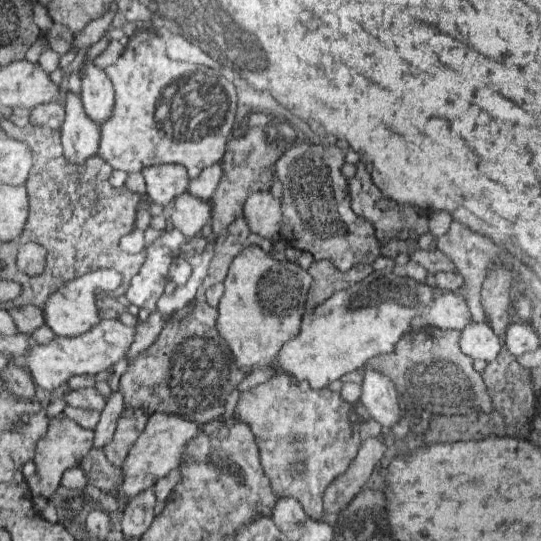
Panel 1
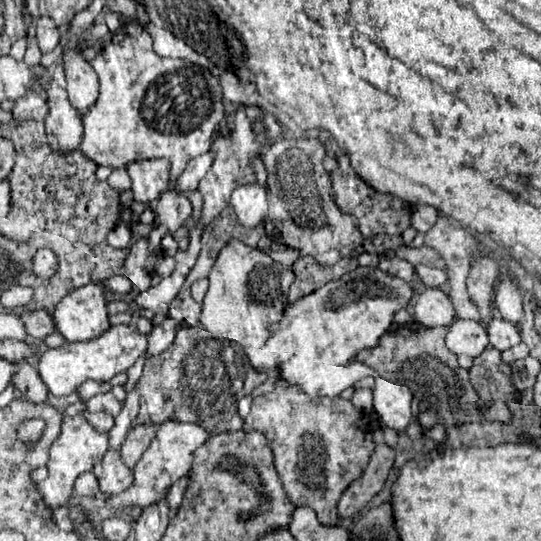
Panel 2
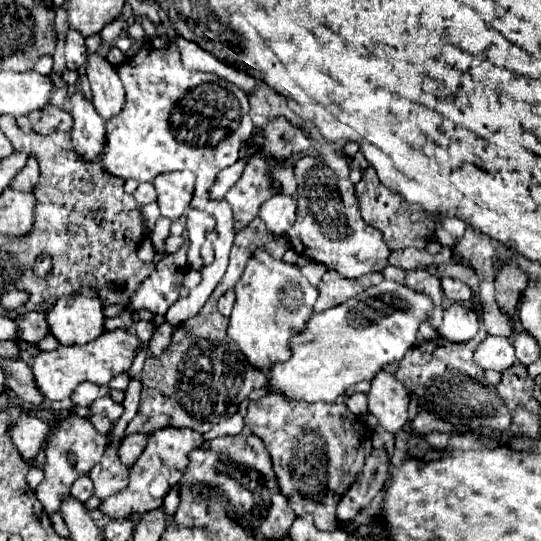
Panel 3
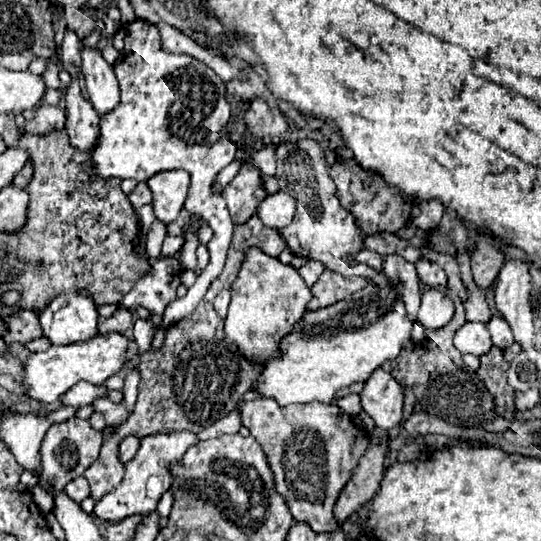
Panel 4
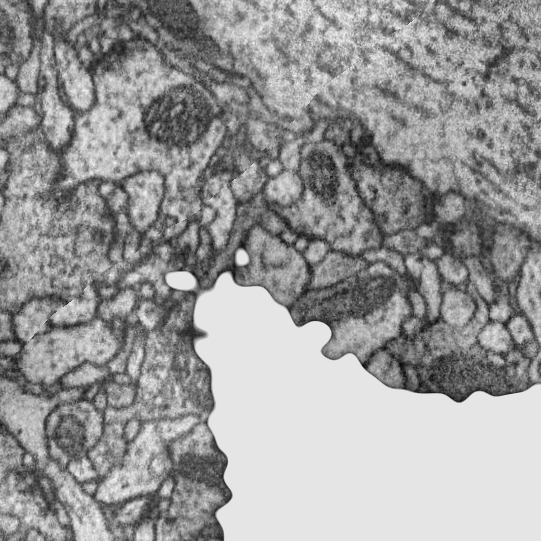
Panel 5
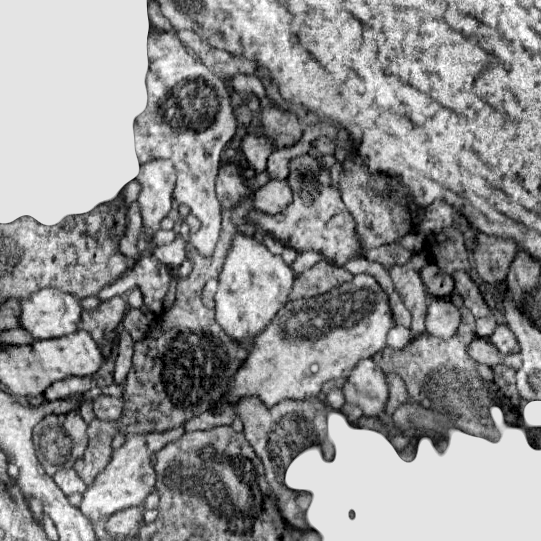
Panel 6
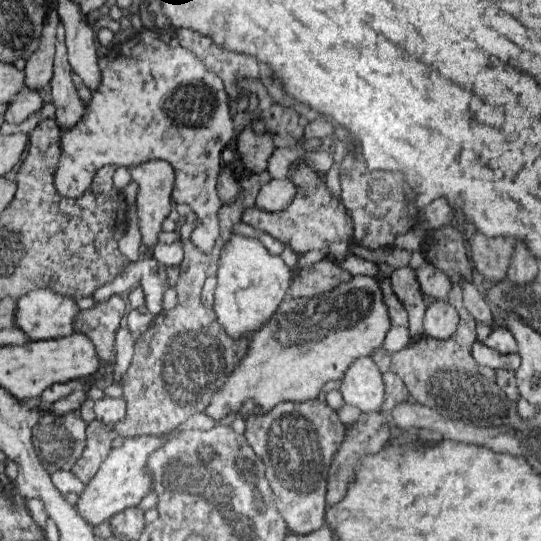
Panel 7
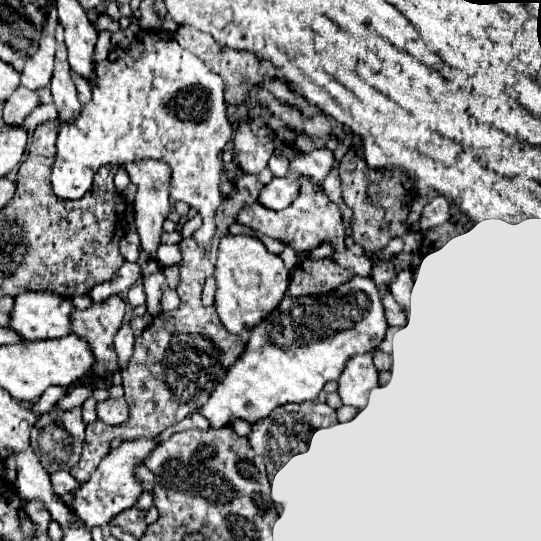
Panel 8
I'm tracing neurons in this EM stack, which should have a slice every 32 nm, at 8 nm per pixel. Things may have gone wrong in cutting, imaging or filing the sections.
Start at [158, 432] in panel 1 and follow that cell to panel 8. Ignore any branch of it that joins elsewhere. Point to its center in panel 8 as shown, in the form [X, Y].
[113, 489]

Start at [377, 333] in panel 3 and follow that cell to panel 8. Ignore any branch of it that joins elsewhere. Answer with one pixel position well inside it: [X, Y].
[302, 344]

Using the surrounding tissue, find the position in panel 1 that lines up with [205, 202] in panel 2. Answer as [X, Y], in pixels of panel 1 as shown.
[219, 207]

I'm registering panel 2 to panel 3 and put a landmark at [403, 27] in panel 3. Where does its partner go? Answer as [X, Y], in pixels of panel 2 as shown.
[402, 30]

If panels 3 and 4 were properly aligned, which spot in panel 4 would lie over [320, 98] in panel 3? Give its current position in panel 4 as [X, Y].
[323, 98]

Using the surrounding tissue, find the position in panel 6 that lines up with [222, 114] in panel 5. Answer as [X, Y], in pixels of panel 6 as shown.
[235, 103]

